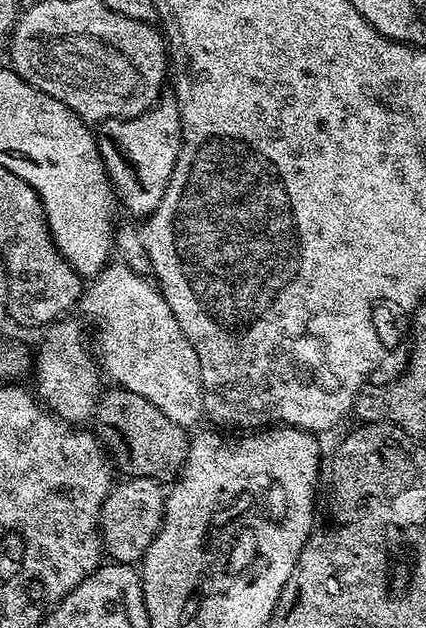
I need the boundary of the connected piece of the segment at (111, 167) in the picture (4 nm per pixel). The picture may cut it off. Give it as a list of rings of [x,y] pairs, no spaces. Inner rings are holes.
[[[161,95],[153,108],[141,116],[125,120],[101,120],[94,135],[117,201],[122,208],[124,204],[125,210],[132,216],[151,216],[158,210],[162,194],[166,194],[170,174],[174,174],[174,166],[181,152],[182,122],[175,95]]]

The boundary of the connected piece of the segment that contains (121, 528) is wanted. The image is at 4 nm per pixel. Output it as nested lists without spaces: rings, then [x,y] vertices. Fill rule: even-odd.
[[[133,476],[125,479],[123,482],[125,484],[117,483],[112,491],[108,493],[104,509],[100,511],[100,527],[107,555],[117,564],[135,565],[137,562],[143,561],[150,542],[160,533],[160,527],[164,521],[166,488],[159,480],[151,480],[141,476]]]

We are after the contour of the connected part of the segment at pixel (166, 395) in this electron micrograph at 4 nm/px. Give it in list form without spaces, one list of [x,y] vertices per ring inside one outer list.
[[[123,262],[109,263],[87,285],[78,308],[96,331],[96,348],[104,352],[102,372],[113,385],[142,394],[146,402],[154,402],[166,418],[186,430],[205,419],[198,354],[148,276],[139,276]]]

